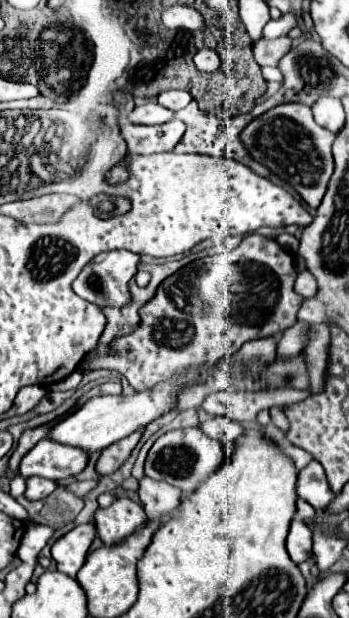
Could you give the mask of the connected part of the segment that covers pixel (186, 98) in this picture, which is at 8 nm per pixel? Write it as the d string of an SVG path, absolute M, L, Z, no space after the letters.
M168 90L158 96L158 102L170 110L180 110L192 102L192 94L186 90Z

